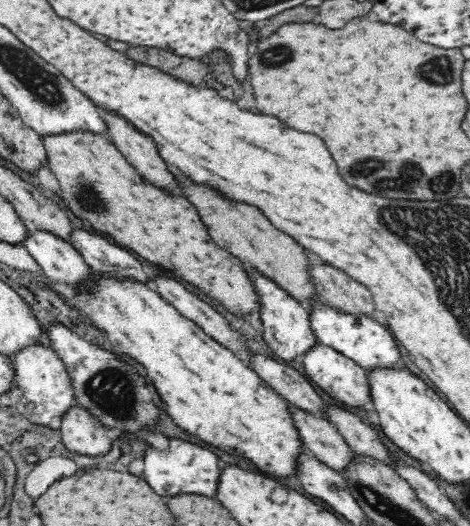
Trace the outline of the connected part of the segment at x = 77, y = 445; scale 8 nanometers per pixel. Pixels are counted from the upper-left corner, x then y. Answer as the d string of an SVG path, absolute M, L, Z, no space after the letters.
M78 404L70 407L65 415L61 416L61 426L59 428L61 440L65 447L78 454L97 457L106 454L112 445L112 440L106 435L105 426L88 409L80 407Z

